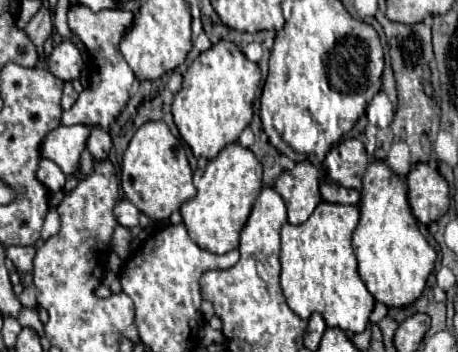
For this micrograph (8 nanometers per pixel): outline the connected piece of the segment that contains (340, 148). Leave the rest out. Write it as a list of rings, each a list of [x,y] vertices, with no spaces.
[[[343,139],[331,147],[323,161],[323,177],[339,183],[347,189],[361,191],[361,179],[365,175],[369,157],[359,139]]]

